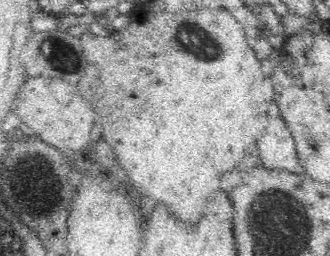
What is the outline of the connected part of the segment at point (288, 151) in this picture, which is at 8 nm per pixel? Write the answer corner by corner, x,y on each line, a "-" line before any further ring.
270,101
268,113
270,113
270,125
266,129
266,137
258,139
258,149
264,167
284,169
298,175
305,174
298,159
292,133
278,113
278,104

